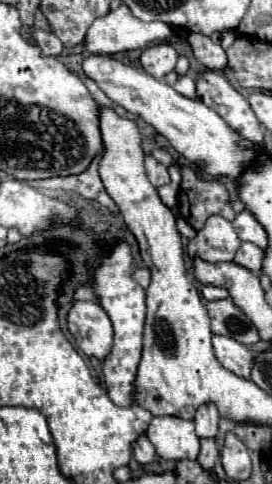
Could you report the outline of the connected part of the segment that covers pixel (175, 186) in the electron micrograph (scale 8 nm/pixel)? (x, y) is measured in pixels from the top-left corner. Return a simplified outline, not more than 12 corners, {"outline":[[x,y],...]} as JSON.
{"outline":[[175,162],[169,166],[171,182],[161,186],[159,198],[165,206],[177,206],[179,194],[179,170]]}

